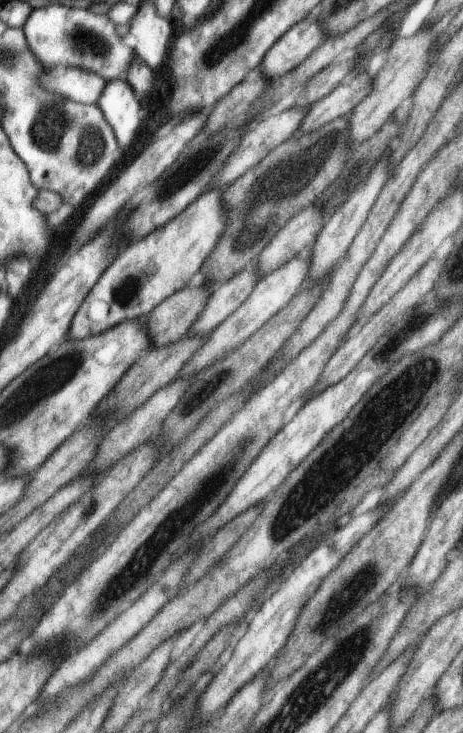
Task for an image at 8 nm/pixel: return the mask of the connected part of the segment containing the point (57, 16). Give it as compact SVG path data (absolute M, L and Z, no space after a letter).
M50 4L34 8L25 31L30 46L42 59L45 67L58 74L70 67L82 67L112 79L128 78L137 56L135 48L122 42L122 36L116 32L116 24L108 15L98 15L86 8L72 8L66 4Z

